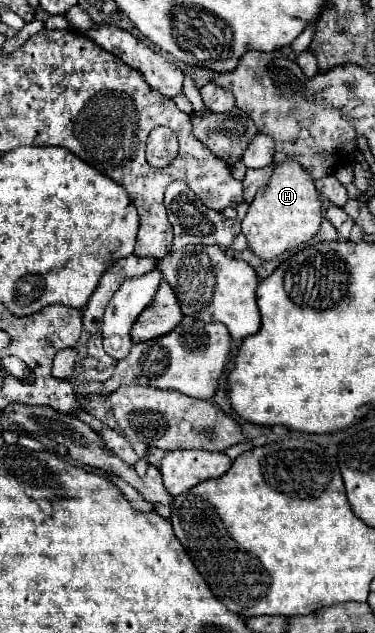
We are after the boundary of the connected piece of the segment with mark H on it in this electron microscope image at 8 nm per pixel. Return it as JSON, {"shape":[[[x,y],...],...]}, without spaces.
{"shape":[[[287,160],[275,166],[269,184],[258,191],[250,204],[247,216],[241,222],[243,234],[249,240],[249,248],[259,258],[277,258],[281,252],[311,240],[321,228],[321,196],[315,188],[315,180],[305,168],[299,168],[295,160]]]}

